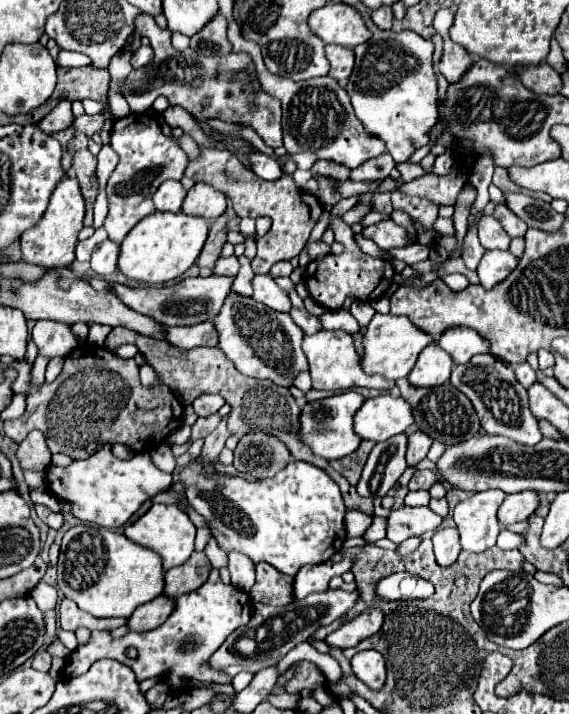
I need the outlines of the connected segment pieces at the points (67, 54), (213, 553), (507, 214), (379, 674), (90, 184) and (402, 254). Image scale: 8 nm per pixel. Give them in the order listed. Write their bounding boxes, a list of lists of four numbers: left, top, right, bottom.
[[56,49,88,67],[204,535,228,569],[493,205,528,237],[352,651,386,691],[72,149,98,225],[388,243,430,265]]

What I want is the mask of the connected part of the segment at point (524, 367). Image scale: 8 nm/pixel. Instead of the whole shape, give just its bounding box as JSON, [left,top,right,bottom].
[514,361,536,387]

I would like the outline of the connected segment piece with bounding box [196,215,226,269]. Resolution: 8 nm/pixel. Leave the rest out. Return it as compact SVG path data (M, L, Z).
M218 217L216 223L210 227L210 233L208 233L208 239L204 243L204 249L196 261L196 265L200 269L214 269L216 265L216 259L220 257L220 249L226 241L226 217Z

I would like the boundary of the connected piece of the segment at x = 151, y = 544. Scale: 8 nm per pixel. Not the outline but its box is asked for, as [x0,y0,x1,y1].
[124,505,196,571]

